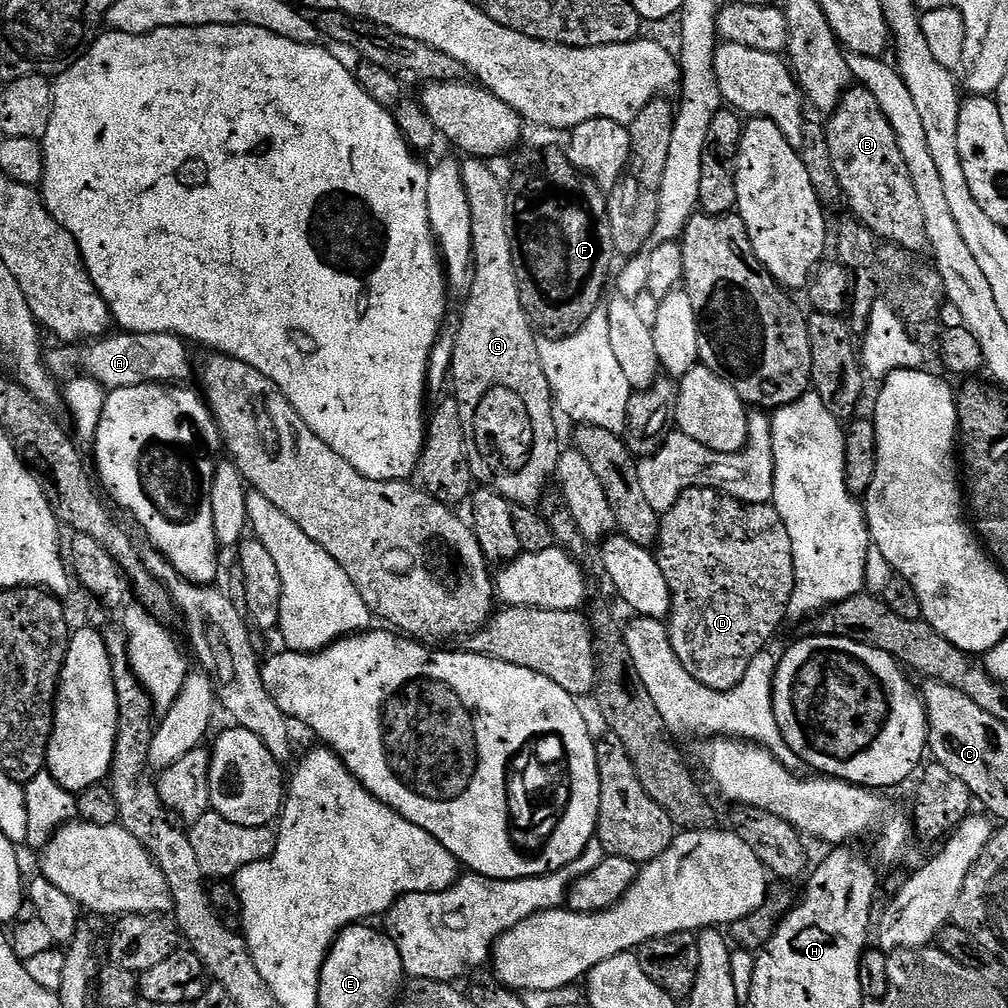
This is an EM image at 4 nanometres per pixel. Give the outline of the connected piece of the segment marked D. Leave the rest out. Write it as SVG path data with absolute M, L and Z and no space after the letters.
M687 488L670 506L670 510L660 517L660 539L658 541L658 559L660 569L664 571L667 585L671 590L671 610L668 615L668 640L671 648L686 672L710 689L725 692L732 689L745 677L746 670L749 669L750 662L768 646L776 630L783 620L787 619L790 598L793 596L794 582L794 558L792 557L792 543L790 534L778 514L778 510L772 504L747 504L741 500L736 500L732 496L727 496L725 492L719 492L717 488Z

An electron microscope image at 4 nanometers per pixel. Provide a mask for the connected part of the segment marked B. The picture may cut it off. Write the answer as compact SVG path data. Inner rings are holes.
M859 86L849 88L840 99L840 105L827 117L826 123L830 162L834 162L834 174L840 183L843 199L848 199L848 204L852 207L849 208L851 215L861 220L881 241L897 244L917 254L923 253L928 235L926 222L922 218L922 205L918 203L914 182L910 182L906 158L902 158L902 150L898 150L898 138L894 138L894 130L890 122L886 122L886 114L882 114L882 106L878 106L874 94Z

